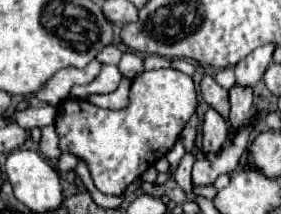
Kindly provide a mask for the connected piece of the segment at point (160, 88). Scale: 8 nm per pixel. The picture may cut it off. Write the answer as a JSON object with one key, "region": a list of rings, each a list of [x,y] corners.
{"region":[[[177,69],[145,71],[133,79],[129,105],[125,109],[107,111],[75,97],[61,101],[55,117],[59,149],[87,163],[93,183],[101,193],[123,195],[129,183],[139,179],[155,161],[167,155],[195,109],[197,93],[189,75]]]}

